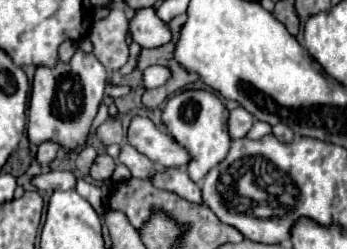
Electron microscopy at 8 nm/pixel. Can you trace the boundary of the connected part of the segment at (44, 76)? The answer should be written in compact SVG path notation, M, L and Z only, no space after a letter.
M76 50L68 62L58 60L54 68L46 68L44 64L36 66L28 108L28 140L34 146L42 142L56 142L60 146L58 154L66 156L70 152L80 150L90 134L92 120L96 118L98 104L104 98L106 86L106 68L96 60L92 52Z

